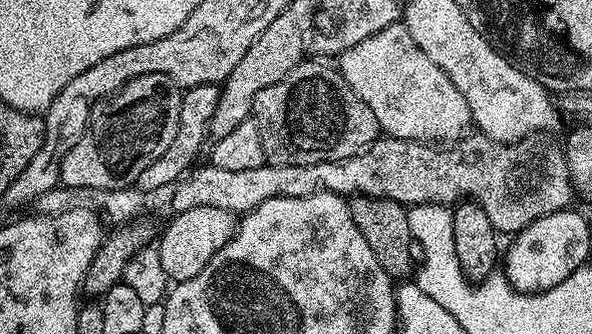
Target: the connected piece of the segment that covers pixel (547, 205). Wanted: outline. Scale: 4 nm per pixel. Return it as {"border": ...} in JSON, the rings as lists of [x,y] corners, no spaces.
{"border":[[[477,131],[466,134],[457,142],[447,146],[428,142],[395,139],[385,137],[378,139],[364,149],[347,159],[324,161],[310,165],[271,165],[263,164],[251,167],[247,171],[227,171],[224,167],[215,167],[211,163],[194,168],[192,172],[175,183],[167,183],[167,187],[159,187],[155,191],[145,193],[142,189],[130,187],[127,189],[106,189],[100,194],[101,209],[106,222],[114,221],[114,226],[120,227],[132,222],[140,213],[148,209],[170,209],[170,214],[176,215],[183,211],[191,211],[191,207],[219,207],[234,215],[250,213],[259,203],[272,197],[306,197],[316,193],[337,193],[343,198],[354,195],[359,197],[378,197],[399,203],[406,207],[415,205],[454,206],[462,200],[475,202],[480,206],[487,219],[498,234],[516,235],[527,226],[545,214],[553,214],[557,210],[568,208],[574,198],[570,183],[569,168],[566,165],[564,152],[557,146],[543,143],[541,139],[525,138],[512,145],[498,144],[490,137]]]}

